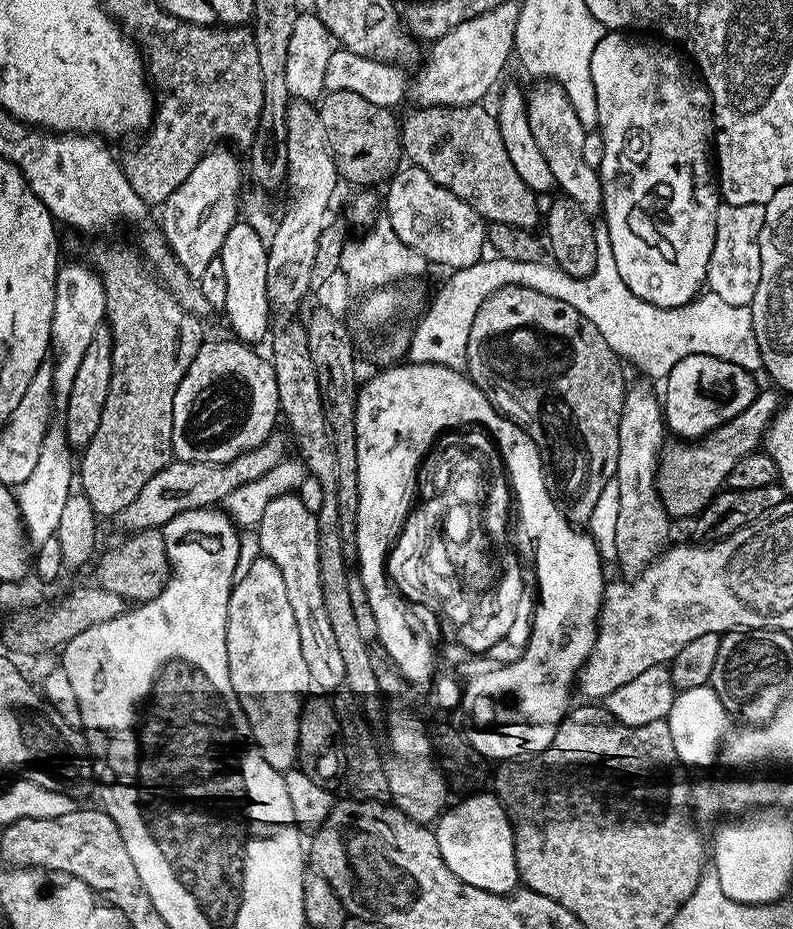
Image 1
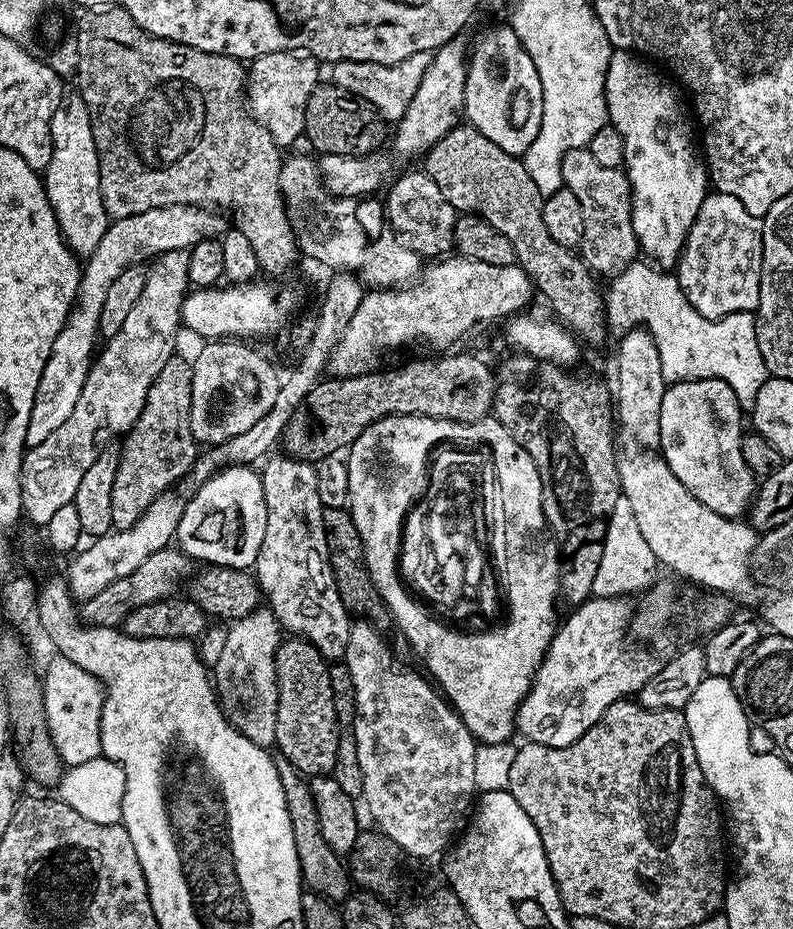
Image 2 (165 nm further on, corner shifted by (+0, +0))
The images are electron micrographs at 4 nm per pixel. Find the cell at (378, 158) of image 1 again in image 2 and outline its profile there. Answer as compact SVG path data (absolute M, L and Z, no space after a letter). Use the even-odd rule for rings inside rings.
M324 83L313 90L306 102L306 140L317 148L317 153L325 156L366 156L369 152L377 151L384 140L386 128L386 122L378 110L374 110L370 102L342 90L337 84Z

